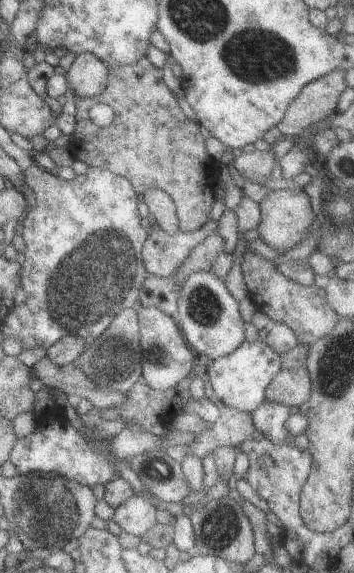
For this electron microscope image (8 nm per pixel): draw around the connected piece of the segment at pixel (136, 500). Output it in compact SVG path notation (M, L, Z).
M130 496L114 508L110 518L124 533L140 537L155 522L155 510L142 496Z

